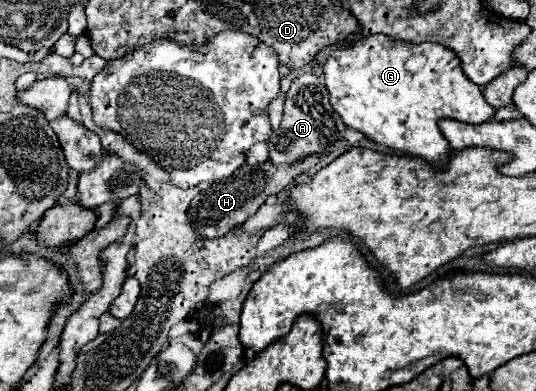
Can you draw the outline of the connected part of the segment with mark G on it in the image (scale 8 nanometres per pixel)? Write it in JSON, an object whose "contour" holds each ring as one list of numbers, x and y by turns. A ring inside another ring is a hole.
{"contour":[[364,36,344,50,336,50,324,64,324,84,330,92,330,104,340,114,348,128,362,132,376,144,388,146,394,152,406,156,420,156,436,166,446,166,450,160,450,146,442,136,438,122,442,118,464,120,468,124,488,122,494,116,494,108,484,100,480,86,468,80,454,60,454,52,440,44,408,44,402,40,388,40,388,36]]}

